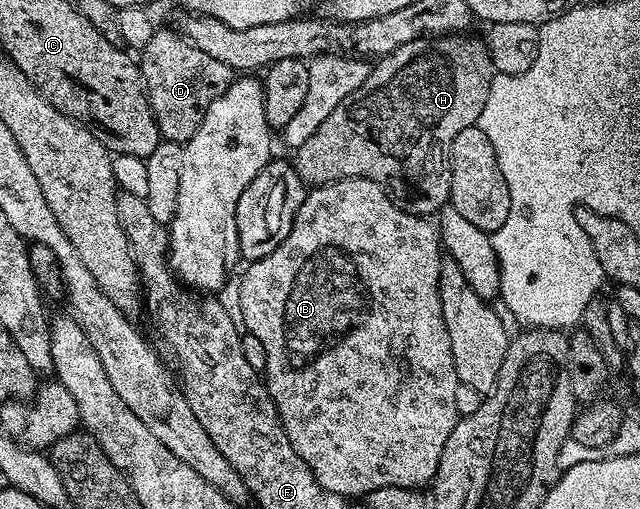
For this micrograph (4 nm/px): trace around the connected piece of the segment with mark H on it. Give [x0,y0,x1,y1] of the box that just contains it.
[294,37,497,217]

